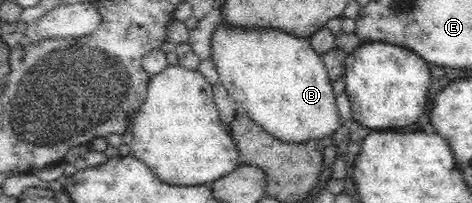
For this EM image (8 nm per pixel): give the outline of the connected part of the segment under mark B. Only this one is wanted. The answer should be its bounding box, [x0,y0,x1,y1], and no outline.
[210,23,343,143]

